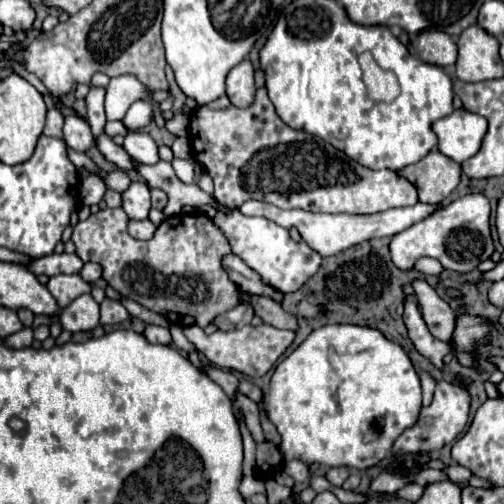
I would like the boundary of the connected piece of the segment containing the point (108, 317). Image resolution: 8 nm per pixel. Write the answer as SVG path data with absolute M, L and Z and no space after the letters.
M105 298L100 304L100 324L115 325L125 322L129 318L129 312L125 310L125 306L121 302L109 300Z

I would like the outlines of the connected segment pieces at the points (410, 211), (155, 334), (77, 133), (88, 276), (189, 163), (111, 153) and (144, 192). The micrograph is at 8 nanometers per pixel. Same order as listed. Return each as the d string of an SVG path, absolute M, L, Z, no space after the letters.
M249 200L239 210L245 216L263 216L267 220L273 220L275 224L279 224L283 228L295 226L299 230L301 238L313 250L321 252L321 256L335 256L337 252L343 252L345 248L351 248L353 244L361 244L363 240L383 238L383 236L393 236L397 232L403 232L409 226L413 226L413 224L425 220L427 216L431 216L437 208L439 208L439 204L417 202L417 204L405 206L405 208L391 208L391 210L369 214L369 216L355 216L355 214L313 214L313 212L301 212L301 210L281 210L281 208L277 208L273 204L267 204L267 202Z
M147 326L145 336L151 344L171 344L171 334L167 328L161 326Z
M69 116L65 118L65 126L63 126L63 140L67 142L69 148L77 150L77 152L87 152L93 146L93 134L89 124L79 118L79 116Z
M87 262L79 274L81 274L81 278L83 278L85 282L91 282L91 284L93 284L93 282L97 282L97 280L101 278L103 268L101 268L99 264L95 264L95 262Z
M175 158L171 164L173 164L173 170L175 170L175 174L177 174L177 178L181 182L185 182L185 184L193 184L195 182L195 172L193 172L195 162L193 160L179 160L179 158Z
M101 134L101 136L95 140L95 146L99 148L99 152L101 152L109 162L113 162L115 166L119 166L121 170L131 170L131 168L133 168L133 162L131 162L131 158L127 156L127 152L125 152L121 146L117 146L107 134Z
M133 182L129 190L123 192L123 210L131 220L145 220L151 210L149 186L141 182Z

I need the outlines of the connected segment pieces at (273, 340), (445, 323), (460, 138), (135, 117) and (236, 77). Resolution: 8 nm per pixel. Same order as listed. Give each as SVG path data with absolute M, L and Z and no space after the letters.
M261 324L261 326L245 326L241 330L233 330L233 332L223 332L217 330L215 334L205 334L199 326L185 326L183 334L197 346L197 350L213 364L219 368L227 368L227 370L237 370L249 378L259 378L265 376L275 362L281 358L281 354L291 346L291 342L295 340L295 332L293 330L279 330L273 328L269 324Z
M415 280L413 290L429 332L441 342L451 342L455 330L455 312L441 296L437 296L437 292L425 280Z
M465 108L433 122L433 132L439 138L439 152L463 164L475 156L487 134L487 118L467 112Z
M135 102L131 104L131 108L127 110L125 118L123 118L123 124L131 130L131 132L137 132L141 128L145 128L147 124L151 124L153 120L153 112L151 112L151 104L149 102Z
M243 60L237 64L227 76L227 96L233 106L247 108L255 100L255 80L253 80L253 64L251 60Z

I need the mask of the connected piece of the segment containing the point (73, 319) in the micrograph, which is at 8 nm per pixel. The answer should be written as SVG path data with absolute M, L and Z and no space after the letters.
M91 294L79 296L61 310L61 326L69 332L85 332L93 330L99 324L99 304L91 298Z

